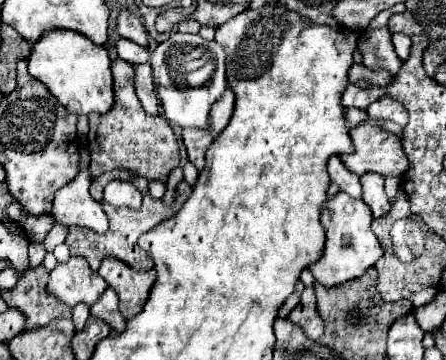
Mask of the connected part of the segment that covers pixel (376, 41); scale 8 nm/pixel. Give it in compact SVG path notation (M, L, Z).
M388 27L368 31L368 39L362 43L360 51L364 57L362 63L368 69L384 69L390 75L396 75L402 67L402 61L398 59L396 51L394 51Z

